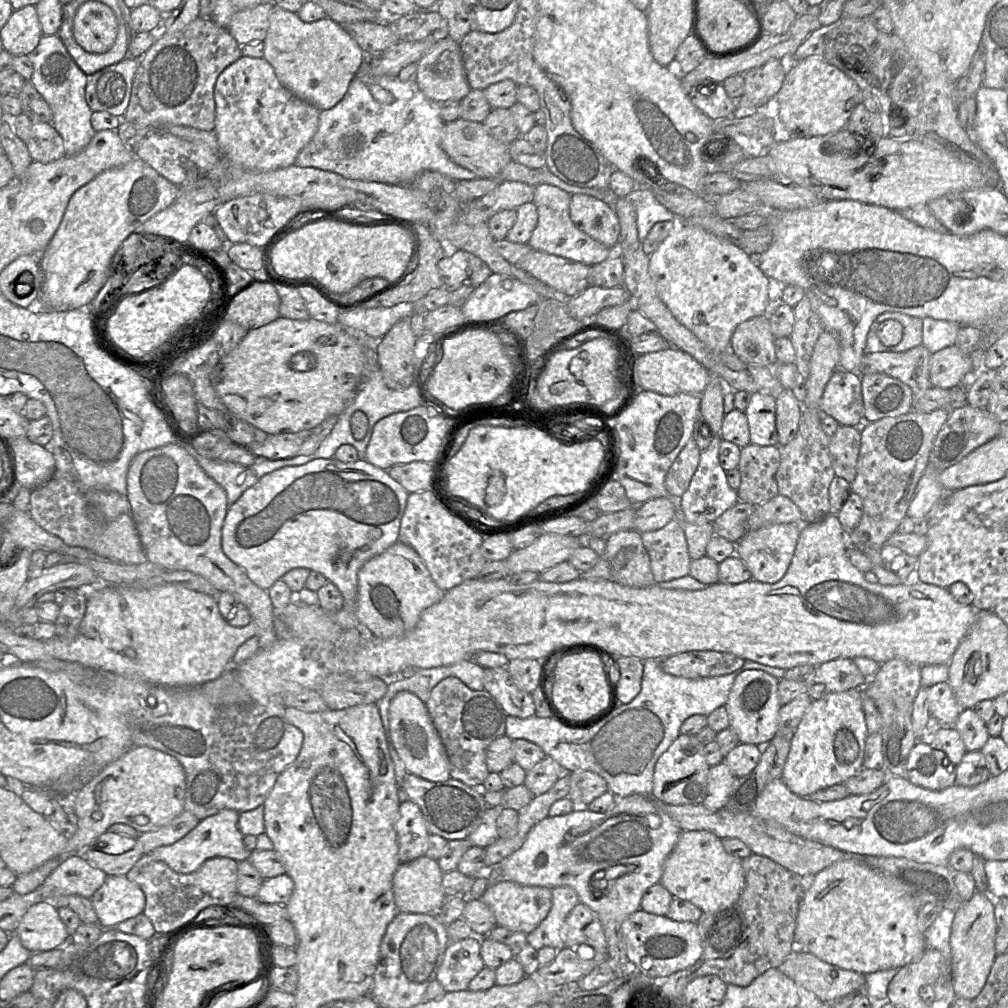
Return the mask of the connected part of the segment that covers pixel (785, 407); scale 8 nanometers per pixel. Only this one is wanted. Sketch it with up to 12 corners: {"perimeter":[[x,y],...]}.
{"perimeter":[[791,390],[776,399],[778,446],[799,431],[803,405]]}

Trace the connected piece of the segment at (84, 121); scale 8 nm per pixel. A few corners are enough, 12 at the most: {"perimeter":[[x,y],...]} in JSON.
{"perimeter":[[58,35],[27,56],[66,156],[96,133],[88,75]]}

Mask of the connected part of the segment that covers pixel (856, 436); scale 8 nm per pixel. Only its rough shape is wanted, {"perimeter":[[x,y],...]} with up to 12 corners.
{"perimeter":[[840,425],[830,438],[835,475],[857,475],[861,427]]}

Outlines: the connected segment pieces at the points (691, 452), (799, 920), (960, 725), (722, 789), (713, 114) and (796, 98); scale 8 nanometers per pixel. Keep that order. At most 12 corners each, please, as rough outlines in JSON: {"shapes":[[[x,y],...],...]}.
{"shapes":[[[691,438],[666,475],[665,488],[682,497],[698,468],[701,451]],[[858,859],[806,885],[796,949],[863,975],[927,949],[915,898]],[[962,709],[952,726],[966,751],[980,750],[989,737],[986,723]],[[724,761],[710,767],[701,805],[723,809],[735,779]],[[720,82],[689,92],[692,104],[712,120],[734,113],[736,101]],[[819,56],[777,93],[793,136],[845,129],[864,92]]]}

